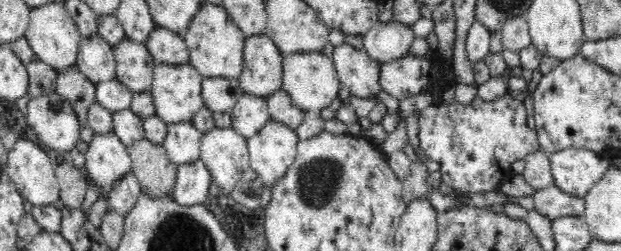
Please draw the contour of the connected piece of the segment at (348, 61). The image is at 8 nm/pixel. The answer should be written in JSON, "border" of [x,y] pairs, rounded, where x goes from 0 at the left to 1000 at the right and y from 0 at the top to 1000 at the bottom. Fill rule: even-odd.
{"border":[[[560,171],[541,183],[536,251],[543,307],[564,359],[564,378],[601,390],[615,363],[612,343],[614,255],[597,239],[586,195],[572,195]]]}

